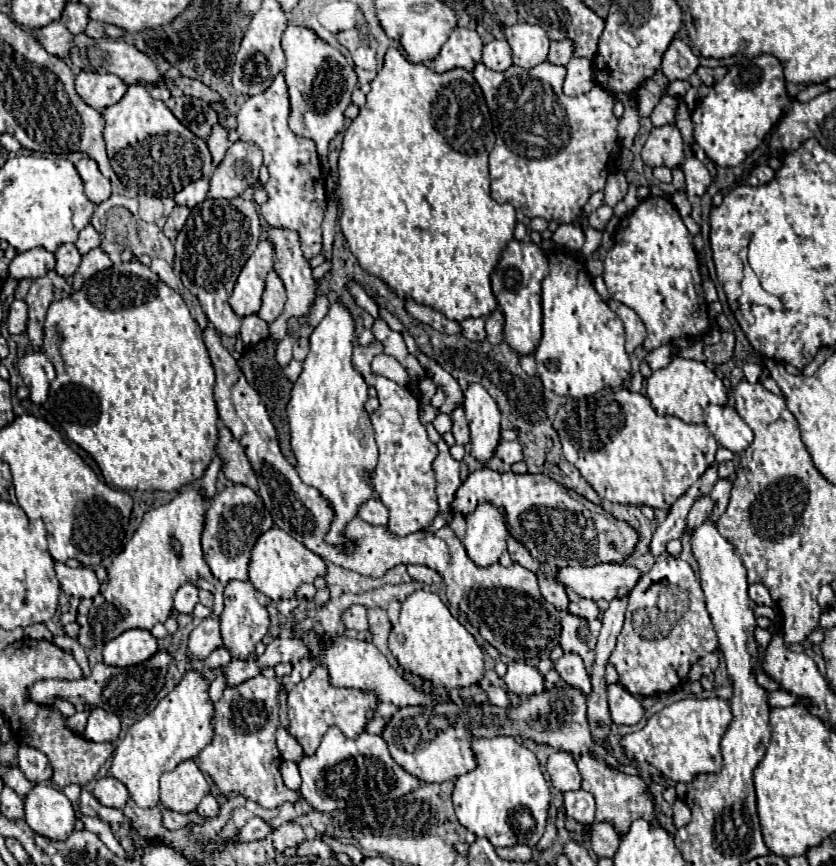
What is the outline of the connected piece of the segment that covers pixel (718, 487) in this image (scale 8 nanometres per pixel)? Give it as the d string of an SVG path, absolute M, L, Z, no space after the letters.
M718 480L710 492L710 498L714 502L714 508L708 516L710 522L716 524L716 520L726 512L726 506L728 506L728 500L730 500L730 490L732 490L732 482L730 480Z

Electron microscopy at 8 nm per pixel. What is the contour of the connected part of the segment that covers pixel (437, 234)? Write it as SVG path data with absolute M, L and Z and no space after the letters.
M388 48L384 56L384 66L378 72L378 76L370 82L370 92L366 96L366 106L360 110L358 118L350 124L350 128L344 134L344 146L340 152L340 162L338 162L338 196L342 204L342 216L340 216L340 228L342 234L356 256L358 264L372 276L384 280L388 288L394 288L392 292L398 298L412 298L416 304L430 306L438 312L442 312L446 318L462 322L466 318L484 318L492 314L498 306L492 288L490 288L490 274L494 272L502 250L506 244L514 238L514 228L516 228L516 210L510 204L498 204L490 196L490 178L488 178L488 154L494 148L494 130L492 130L492 120L488 106L484 102L482 90L476 84L474 76L464 70L452 70L438 74L424 64L414 64L406 60L396 48Z

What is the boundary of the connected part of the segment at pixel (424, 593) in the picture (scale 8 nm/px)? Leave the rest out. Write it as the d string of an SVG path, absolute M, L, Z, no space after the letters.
M416 590L404 600L400 620L390 632L390 652L402 670L418 674L424 682L442 686L448 692L470 688L484 676L483 650L474 636L450 614L440 596L430 590Z

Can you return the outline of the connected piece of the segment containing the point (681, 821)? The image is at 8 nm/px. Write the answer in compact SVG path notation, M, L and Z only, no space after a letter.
M676 800L672 804L672 810L674 810L672 818L674 818L674 826L676 828L682 828L684 824L688 824L688 820L690 820L690 808L682 800Z

